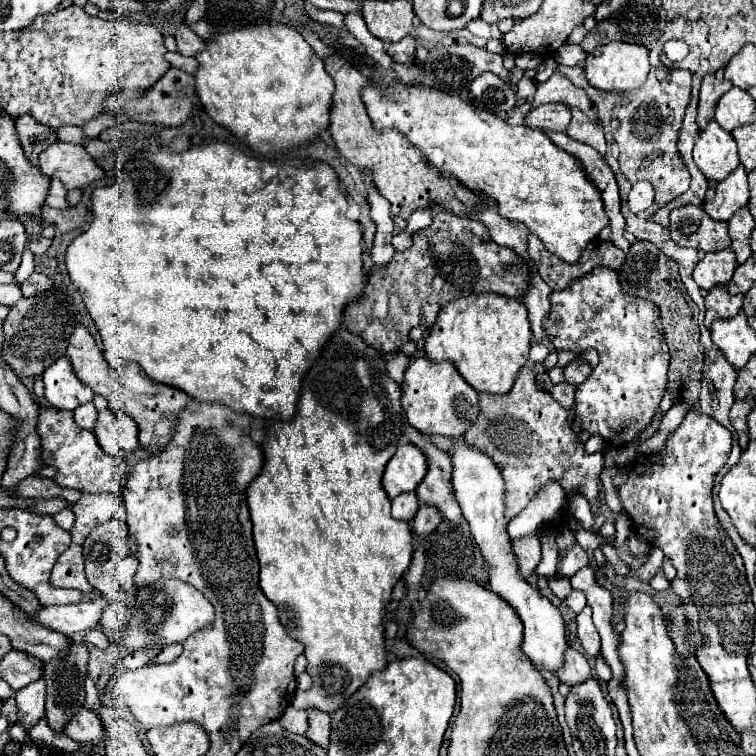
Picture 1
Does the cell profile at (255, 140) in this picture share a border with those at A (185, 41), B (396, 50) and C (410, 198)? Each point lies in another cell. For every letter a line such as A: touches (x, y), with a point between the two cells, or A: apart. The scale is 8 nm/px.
A: touches (203, 49)
B: apart
C: touches (333, 91)

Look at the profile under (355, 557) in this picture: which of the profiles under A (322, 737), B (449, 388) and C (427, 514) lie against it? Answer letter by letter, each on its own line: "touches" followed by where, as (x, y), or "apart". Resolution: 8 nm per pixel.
A: touches (319, 710)
B: touches (401, 403)
C: touches (412, 529)

